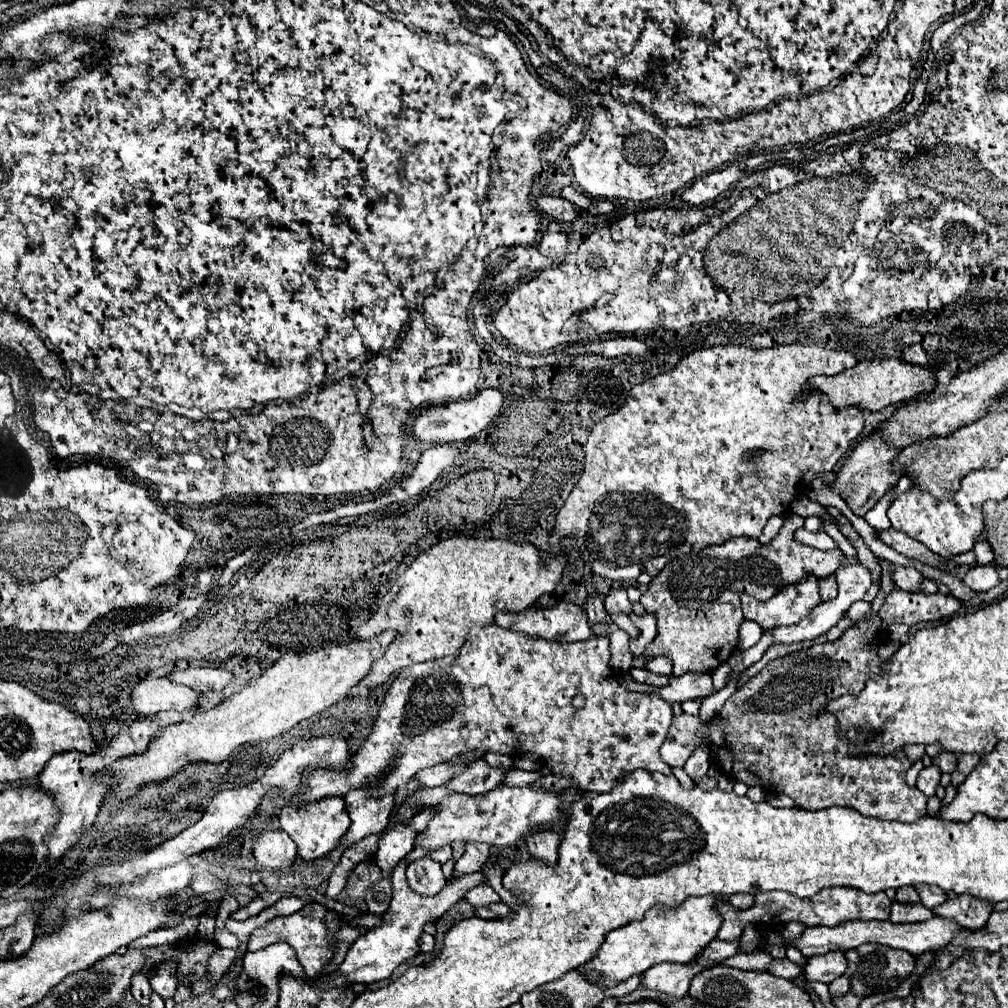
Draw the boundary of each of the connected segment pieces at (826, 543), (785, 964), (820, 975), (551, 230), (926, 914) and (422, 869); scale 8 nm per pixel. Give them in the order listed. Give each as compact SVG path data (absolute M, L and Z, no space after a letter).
M805 528L795 532L795 538L803 544L811 544L813 548L821 548L821 550L833 550L837 548L835 542L825 534L825 532L807 532Z
M773 958L773 962L767 966L767 972L779 978L787 978L787 980L795 980L797 976L801 976L801 968L795 966L791 960L777 960Z
M827 952L821 956L813 956L807 960L805 980L809 982L825 982L831 984L835 978L843 976L847 970L845 952Z
M551 222L539 242L539 252L549 258L559 258L567 252L565 248L567 248L567 234L563 226L557 222Z
M893 902L891 906L891 922L895 924L909 924L909 922L923 922L931 918L933 912L925 908L923 904L903 904L903 902Z
M423 856L407 866L407 882L415 892L423 896L435 896L447 884L447 878L443 876L439 862Z

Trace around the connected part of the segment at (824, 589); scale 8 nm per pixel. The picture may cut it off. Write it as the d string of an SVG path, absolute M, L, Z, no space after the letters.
M827 576L819 582L819 592L821 592L821 600L831 600L837 596L837 580L835 576Z

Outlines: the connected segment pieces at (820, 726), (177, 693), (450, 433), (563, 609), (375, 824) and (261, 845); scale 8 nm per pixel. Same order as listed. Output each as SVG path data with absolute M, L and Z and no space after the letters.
M893 590L875 618L857 622L847 628L835 642L815 644L801 652L791 652L771 660L755 678L737 690L711 720L701 722L699 716L675 716L669 734L661 746L661 758L671 766L683 766L709 726L711 740L705 746L715 764L735 780L747 786L761 786L771 792L783 792L793 798L795 806L819 810L829 806L849 806L863 816L881 820L915 822L927 814L927 798L909 788L905 774L911 762L901 750L893 754L861 754L853 756L849 744L865 744L869 736L855 728L847 736L839 736L839 722L825 706L845 694L859 694L867 680L875 680L883 672L879 660L879 636L895 622L913 626L917 622L941 620L955 614L961 602L951 594L921 594Z
M145 678L131 692L131 706L139 716L149 716L149 714L155 714L161 710L183 712L183 710L197 706L197 702L199 702L197 692L193 692L191 688L185 688L181 684L173 684L169 678Z
M485 388L471 400L457 400L457 402L447 402L447 404L425 408L419 416L413 418L411 434L419 442L427 442L427 444L465 442L477 436L481 430L485 430L491 424L491 420L501 412L501 406L503 406L503 394L497 388Z
M563 600L553 608L501 612L495 616L495 624L515 632L525 632L529 636L541 636L559 642L575 642L591 636L591 626L585 610L569 600Z
M353 790L345 798L345 806L351 818L349 832L345 832L339 840L339 846L353 846L355 842L379 834L387 828L389 818L393 814L393 796L381 796L381 798L371 798L367 796L367 790Z
M265 830L253 840L253 856L259 870L277 870L297 858L297 848L283 830Z

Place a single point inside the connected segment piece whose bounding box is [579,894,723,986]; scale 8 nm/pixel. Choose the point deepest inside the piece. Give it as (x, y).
(678, 934)

